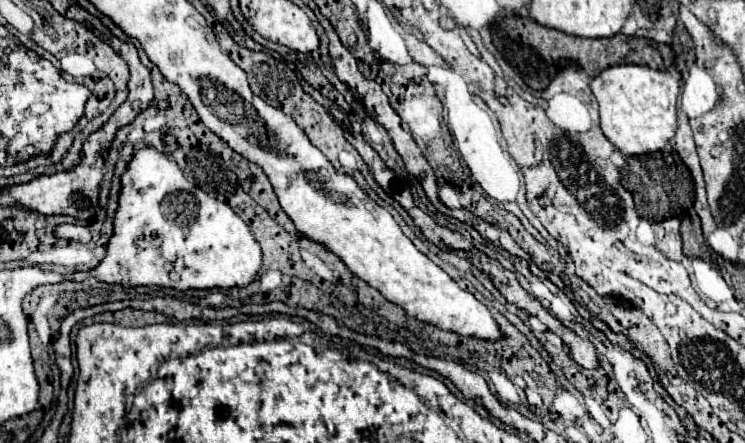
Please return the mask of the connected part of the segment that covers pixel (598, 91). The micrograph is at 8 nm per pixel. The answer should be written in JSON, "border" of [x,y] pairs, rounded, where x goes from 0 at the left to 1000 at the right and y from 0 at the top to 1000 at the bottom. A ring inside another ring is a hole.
{"border":[[[827,147],[811,156],[792,187],[805,237],[805,287],[813,314],[838,354],[856,354],[889,341],[907,296],[907,223],[913,183],[902,160],[878,160],[862,147]]]}

